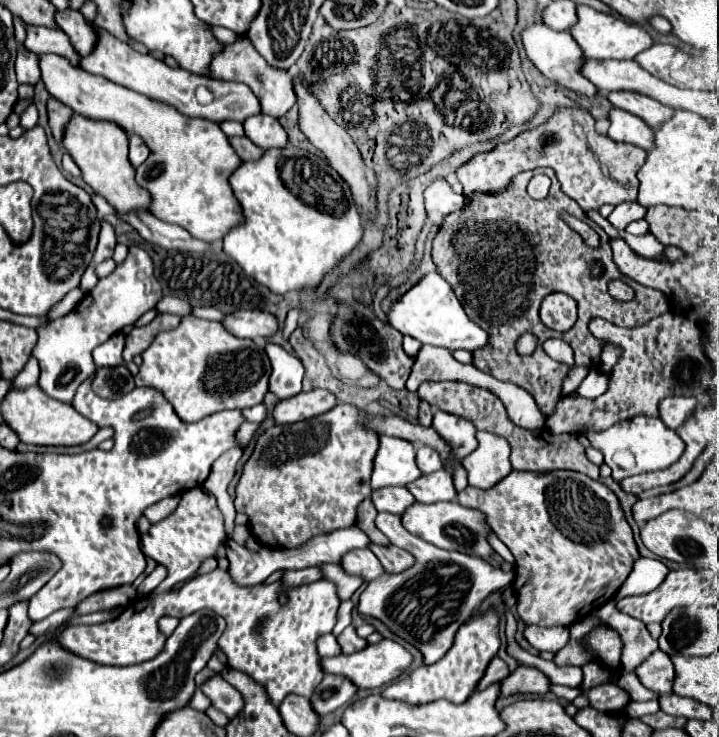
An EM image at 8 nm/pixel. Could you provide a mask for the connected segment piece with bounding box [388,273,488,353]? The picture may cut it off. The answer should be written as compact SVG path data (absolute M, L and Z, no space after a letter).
M440 273L424 275L418 285L414 285L406 295L402 295L394 303L392 311L388 313L388 321L402 335L410 335L410 337L418 339L420 343L444 347L448 351L466 349L472 353L472 351L488 345L488 333L482 327L478 327L476 323L472 323L472 319L468 319L464 307L456 299L452 287L448 285L446 279L440 277Z

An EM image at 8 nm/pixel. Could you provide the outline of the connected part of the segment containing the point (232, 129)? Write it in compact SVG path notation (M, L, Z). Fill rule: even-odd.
M224 121L224 123L220 123L220 127L228 137L244 137L244 127L236 121Z

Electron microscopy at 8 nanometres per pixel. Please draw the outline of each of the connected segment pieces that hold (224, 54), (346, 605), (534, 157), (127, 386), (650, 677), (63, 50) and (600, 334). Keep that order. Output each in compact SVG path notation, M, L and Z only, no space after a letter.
M238 35L232 45L224 45L222 51L218 51L212 57L208 75L214 79L238 81L238 83L248 85L254 91L254 95L258 97L258 101L262 105L262 113L272 115L272 117L282 117L296 103L292 73L290 71L278 71L276 67L270 67L266 63L266 59L252 47L252 41L248 39L248 35Z
M342 601L340 609L338 609L338 623L334 627L334 635L342 633L350 625L350 621L352 621L350 613L352 613L352 601Z
M562 109L562 111L556 111L556 115L550 121L546 121L544 125L520 133L516 139L498 145L490 153L474 157L464 167L460 167L456 171L456 175L460 177L460 183L464 187L464 195L468 197L472 193L502 191L522 171L536 169L536 167L552 167L556 171L556 175L558 175L562 191L568 197L572 197L584 211L600 211L600 207L604 203L618 205L622 201L634 201L636 199L636 195L638 195L636 173L644 165L644 159L646 159L646 151L640 151L640 147L634 147L630 143L618 143L618 141L612 141L610 137L598 135L596 129L594 129L594 119L592 119L592 115L588 111Z
M120 365L120 367L108 367L108 369L96 369L92 377L92 391L100 397L118 399L134 389L134 377L132 373Z
M656 649L638 669L636 675L640 679L640 683L652 691L658 691L662 695L672 691L672 683L674 683L674 667L672 667L672 659L668 655L664 655L660 649Z
M28 25L28 37L26 37L26 47L36 53L36 55L62 55L66 57L74 67L80 67L80 55L76 55L72 43L68 43L68 35L60 29L48 29L48 27L34 27Z
M594 317L588 325L590 333L598 339L604 339L604 341L610 341L610 343L622 343L626 339L626 331L624 327L616 327L612 325L610 321L606 319L600 319L600 317Z

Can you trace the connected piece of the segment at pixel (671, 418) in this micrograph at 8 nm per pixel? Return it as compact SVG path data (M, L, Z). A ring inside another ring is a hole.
M668 397L660 403L660 419L670 429L680 429L694 413L696 399L694 397Z

